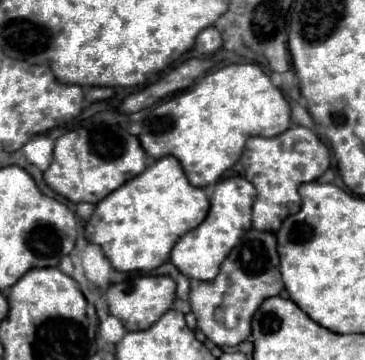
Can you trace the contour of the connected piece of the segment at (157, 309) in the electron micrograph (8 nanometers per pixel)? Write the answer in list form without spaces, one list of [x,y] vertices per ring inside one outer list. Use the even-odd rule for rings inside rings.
[[[134,276],[126,282],[112,284],[106,292],[106,302],[110,314],[120,318],[126,330],[146,330],[172,308],[172,302],[176,298],[174,292],[176,282],[170,276]]]

